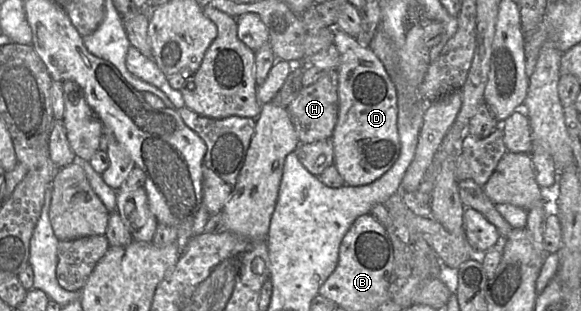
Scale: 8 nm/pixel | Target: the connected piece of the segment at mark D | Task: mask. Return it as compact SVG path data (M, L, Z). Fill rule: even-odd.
M334 27L333 44L340 55L338 66L339 110L331 137L334 165L346 185L367 185L386 173L395 163L400 153L397 129L397 92L384 65L368 46L363 46L357 38L348 35L337 27Z

